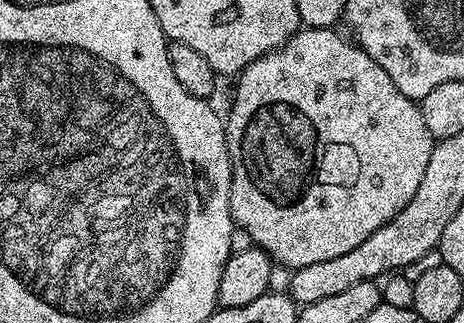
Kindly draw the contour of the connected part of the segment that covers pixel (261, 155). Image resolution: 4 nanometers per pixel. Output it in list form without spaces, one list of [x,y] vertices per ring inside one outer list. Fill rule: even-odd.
[[[300,28],[281,48],[249,63],[249,67],[245,67],[234,82],[231,110],[225,118],[227,150],[231,160],[231,220],[242,232],[244,229],[251,236],[252,246],[263,249],[276,266],[284,265],[287,271],[309,267],[309,263],[322,263],[325,259],[337,259],[337,255],[345,255],[345,251],[353,251],[353,247],[365,243],[365,239],[369,239],[377,227],[385,227],[385,223],[389,223],[389,219],[396,217],[405,203],[413,199],[417,187],[421,187],[421,179],[425,179],[425,166],[429,164],[429,155],[433,155],[436,142],[429,127],[425,127],[425,119],[421,119],[418,104],[410,97],[401,95],[393,79],[389,79],[389,75],[385,75],[385,71],[381,71],[381,67],[377,67],[377,63],[369,59],[367,52],[360,49],[358,44],[350,40],[347,42],[335,32],[334,28]]]

